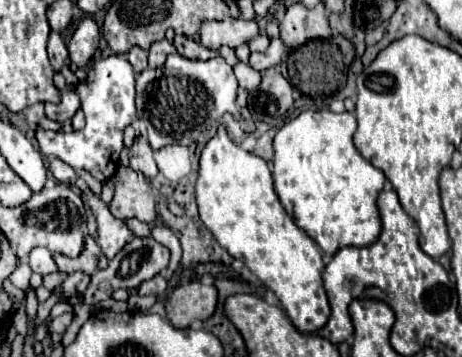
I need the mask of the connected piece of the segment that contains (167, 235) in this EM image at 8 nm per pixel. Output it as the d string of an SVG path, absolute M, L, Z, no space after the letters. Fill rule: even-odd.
M152 226L151 235L156 241L170 250L169 265L166 270L161 272L161 275L166 280L169 280L180 266L182 257L181 244L174 232L168 227Z

